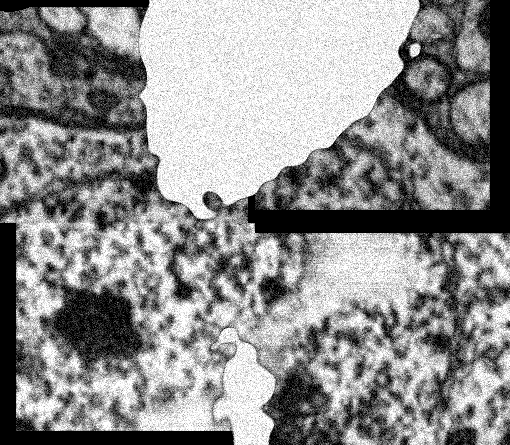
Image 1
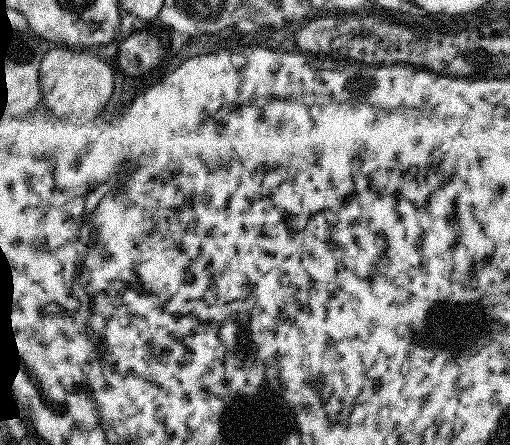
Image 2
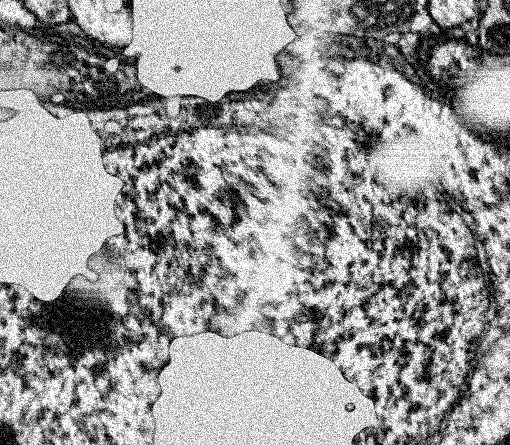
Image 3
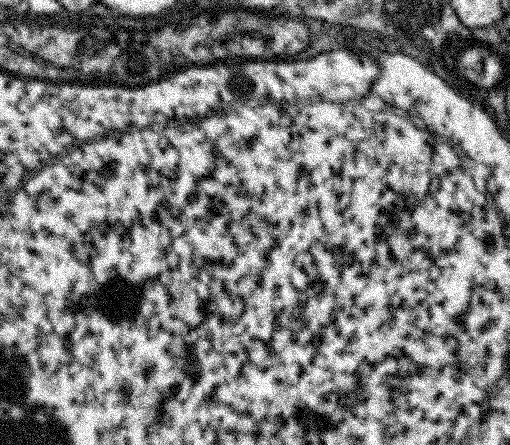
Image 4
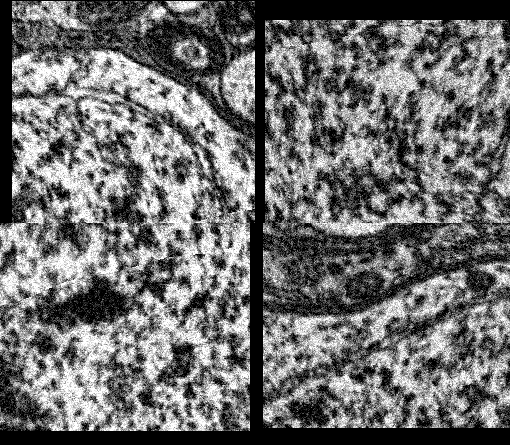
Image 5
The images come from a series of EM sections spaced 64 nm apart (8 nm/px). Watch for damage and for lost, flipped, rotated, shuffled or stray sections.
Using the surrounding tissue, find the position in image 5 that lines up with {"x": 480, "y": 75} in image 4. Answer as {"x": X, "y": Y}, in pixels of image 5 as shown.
{"x": 194, "y": 60}

